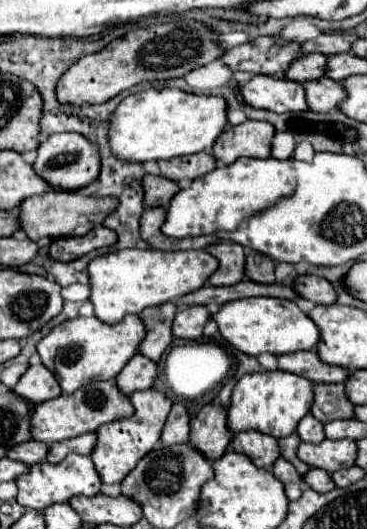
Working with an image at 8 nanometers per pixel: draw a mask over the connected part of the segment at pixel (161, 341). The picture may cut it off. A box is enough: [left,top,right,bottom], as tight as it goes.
[139,301,177,361]

